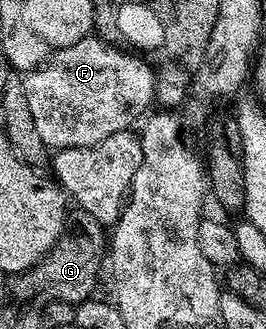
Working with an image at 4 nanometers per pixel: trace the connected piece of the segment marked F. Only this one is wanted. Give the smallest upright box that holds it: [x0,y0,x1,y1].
[22,34,156,150]

